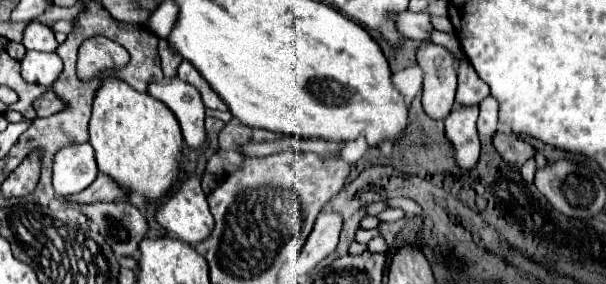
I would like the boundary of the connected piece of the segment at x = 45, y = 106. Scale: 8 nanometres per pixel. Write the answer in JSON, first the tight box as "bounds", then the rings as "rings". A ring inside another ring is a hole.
{"bounds":[34,89,64,117],"rings":[[[48,89],[40,99],[34,101],[34,109],[36,109],[36,115],[38,117],[50,117],[50,115],[62,111],[64,109],[64,103]]]}

